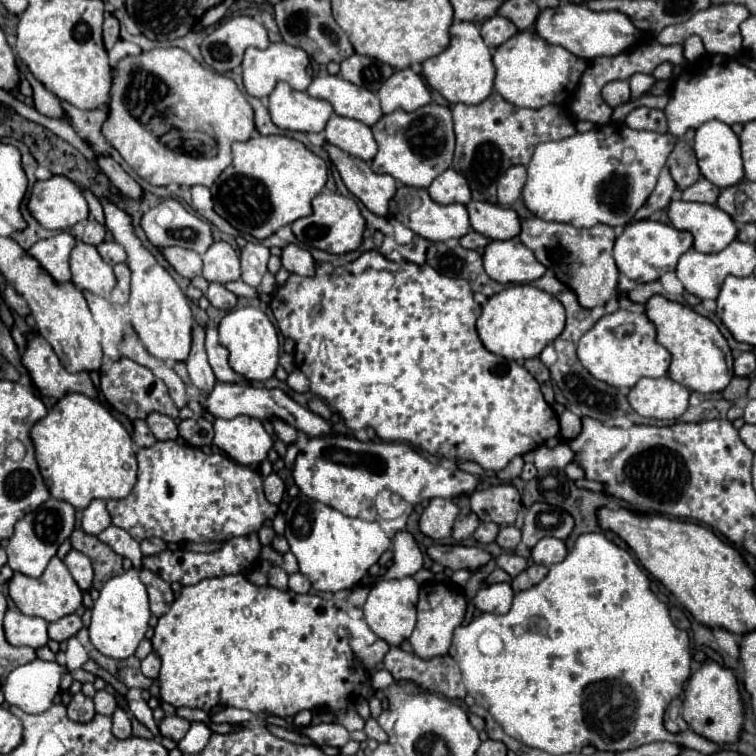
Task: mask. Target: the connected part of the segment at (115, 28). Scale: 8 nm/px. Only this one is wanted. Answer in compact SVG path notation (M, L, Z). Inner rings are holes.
M106 12L106 18L104 18L104 44L106 44L106 50L110 50L116 40L120 38L120 24L118 20Z

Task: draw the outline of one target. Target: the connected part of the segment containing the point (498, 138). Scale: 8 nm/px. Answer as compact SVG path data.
M492 92L488 100L466 106L454 104L450 106L454 116L454 134L456 134L456 152L454 152L454 170L458 170L468 182L474 200L496 202L496 180L504 174L508 166L522 164L526 166L534 154L534 148L548 140L562 140L576 134L574 122L566 112L564 124L564 108L558 104L548 104L538 110L518 108L506 102L500 94Z

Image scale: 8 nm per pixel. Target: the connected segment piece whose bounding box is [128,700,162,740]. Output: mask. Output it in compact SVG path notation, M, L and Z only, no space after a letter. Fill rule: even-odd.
M130 700L130 702L128 702L128 708L130 708L130 712L132 712L132 714L134 714L134 716L136 716L136 718L154 734L156 740L162 738L162 734L160 734L156 722L154 722L154 718L152 718L152 710L148 708L148 704L146 704L144 700L138 700L138 702Z

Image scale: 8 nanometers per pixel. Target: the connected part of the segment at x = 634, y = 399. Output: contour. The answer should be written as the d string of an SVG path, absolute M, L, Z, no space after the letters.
M642 378L630 392L630 406L646 418L674 420L688 408L690 392L672 378Z

